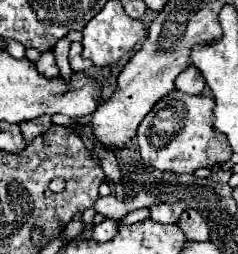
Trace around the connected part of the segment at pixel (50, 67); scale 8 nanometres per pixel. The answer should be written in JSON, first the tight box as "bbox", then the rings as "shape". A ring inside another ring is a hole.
{"bbox":[36,50,60,78],"shape":[[[48,50],[48,52],[42,52],[40,58],[36,60],[36,68],[40,70],[42,76],[46,78],[56,78],[60,74],[58,66],[56,66],[56,60],[54,60],[54,52]]]}

